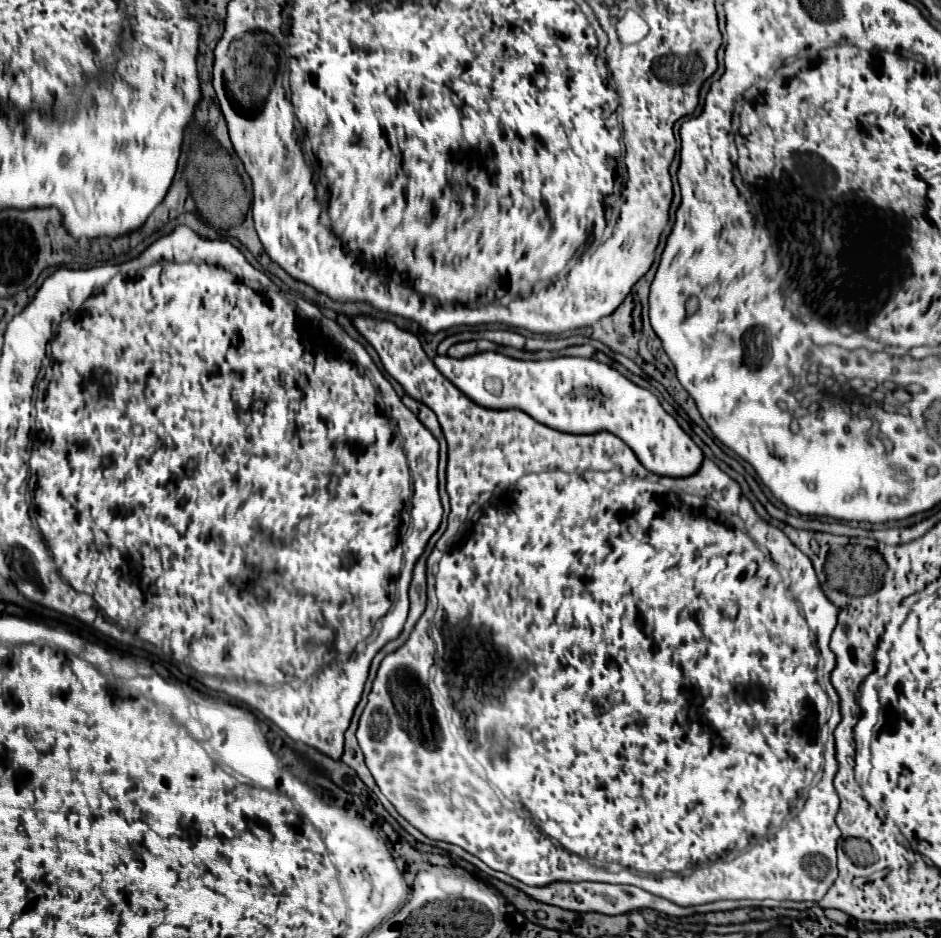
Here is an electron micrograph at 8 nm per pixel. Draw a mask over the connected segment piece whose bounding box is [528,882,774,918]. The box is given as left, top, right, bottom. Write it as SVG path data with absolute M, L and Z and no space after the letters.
M552 882L548 886L528 886L528 894L540 902L546 902L546 904L554 904L554 906L560 906L560 908L566 908L566 910L574 910L574 912L602 912L602 914L610 914L610 916L616 916L616 914L626 914L630 910L638 910L638 908L652 908L660 914L666 914L666 916L690 916L690 914L696 914L696 912L716 912L716 910L732 910L732 908L744 908L744 906L750 906L750 908L764 908L764 906L770 906L774 908L774 900L760 900L760 902L748 902L748 900L724 900L724 902L714 902L714 904L702 904L702 906L688 906L688 908L682 908L666 898L660 898L660 896L654 896L638 886L628 886L628 884L604 884L604 882Z

